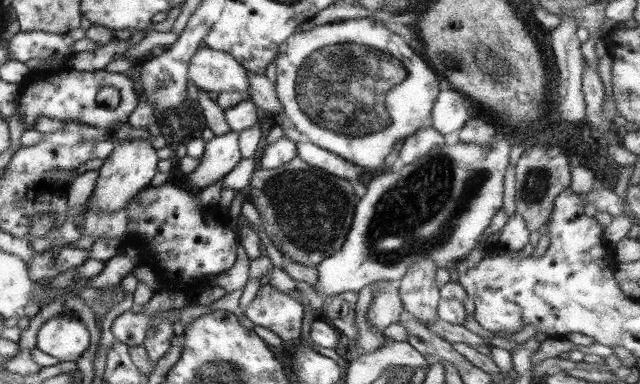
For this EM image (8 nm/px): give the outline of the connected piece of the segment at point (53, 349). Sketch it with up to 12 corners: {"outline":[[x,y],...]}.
{"outline":[[77,317],[45,321],[36,348],[75,362],[89,348]]}

